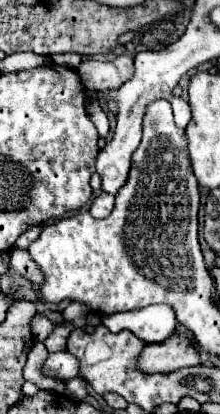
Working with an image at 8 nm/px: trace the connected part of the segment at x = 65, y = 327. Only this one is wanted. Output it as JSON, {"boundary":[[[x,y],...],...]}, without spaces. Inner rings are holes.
{"boundary":[[[61,324],[61,326],[55,326],[55,330],[49,334],[49,338],[45,340],[45,348],[49,352],[57,352],[57,350],[65,350],[65,344],[67,344],[67,336],[71,332],[71,326],[69,324]]]}

